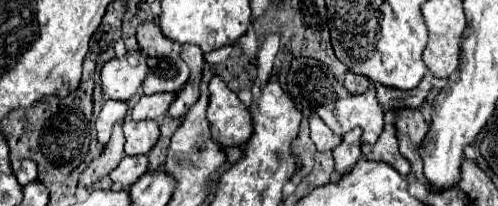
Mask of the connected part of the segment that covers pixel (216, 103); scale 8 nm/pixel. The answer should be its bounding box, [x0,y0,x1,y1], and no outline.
[209,77,253,147]

